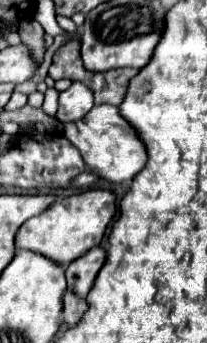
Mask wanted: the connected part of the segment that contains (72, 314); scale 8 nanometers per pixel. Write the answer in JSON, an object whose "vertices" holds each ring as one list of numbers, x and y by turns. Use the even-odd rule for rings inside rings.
{"vertices":[[67,291,63,295,63,319,69,327,77,325,81,321,81,317,85,315,85,311,87,311,87,301,85,299,73,295,71,291]]}

